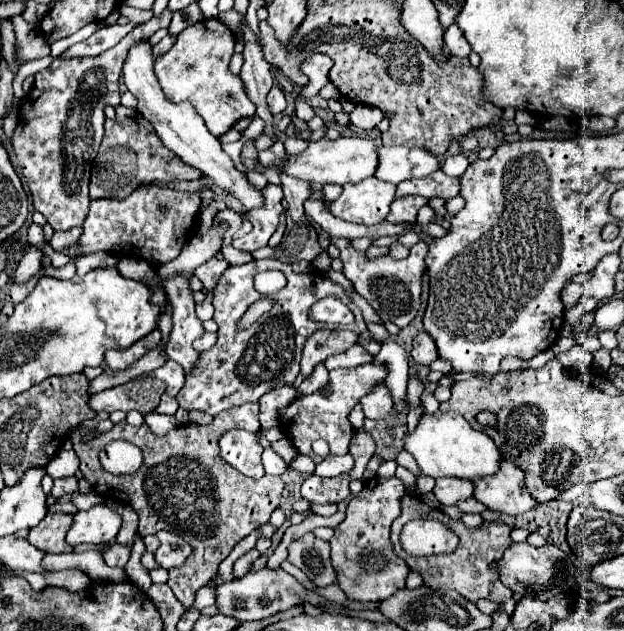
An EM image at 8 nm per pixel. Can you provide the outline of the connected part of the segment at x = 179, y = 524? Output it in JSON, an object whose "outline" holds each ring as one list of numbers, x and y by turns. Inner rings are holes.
{"outline":[[258,404,238,406,234,410,214,416,214,422,208,426,182,424,170,430,166,436,156,436,146,424,136,428,128,422,116,424,110,432,100,434,92,442,80,442,76,430,70,432,72,448,80,460,80,472,104,498,118,498,120,502,130,504,138,516,140,536,156,534,158,530,172,530,194,546,194,554,188,558,186,566,168,572,168,586,178,596,184,608,190,608,194,594,202,588,216,572,220,562,234,550,234,546,246,538,256,526,266,524,274,508,278,508,284,482,278,476,264,474,260,480,246,478,238,474,230,464,222,462,218,454,218,440,224,432,232,428,260,428,258,422],[110,440,126,440,136,444,144,452,144,466,138,474,130,476,110,476,102,470,98,462,100,444]]}

